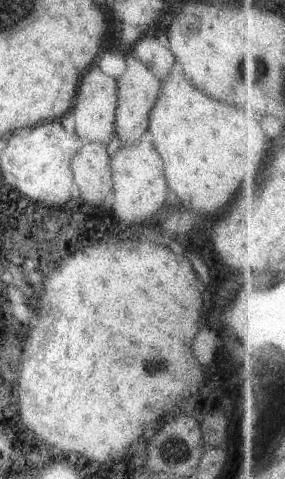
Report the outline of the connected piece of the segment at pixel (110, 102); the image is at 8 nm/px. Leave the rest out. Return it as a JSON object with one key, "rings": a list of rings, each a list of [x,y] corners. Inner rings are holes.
{"rings":[[[98,67],[84,74],[70,114],[74,117],[75,131],[83,142],[102,142],[108,144],[114,138],[116,126],[116,107],[118,106],[118,85],[114,77],[102,72]]]}

